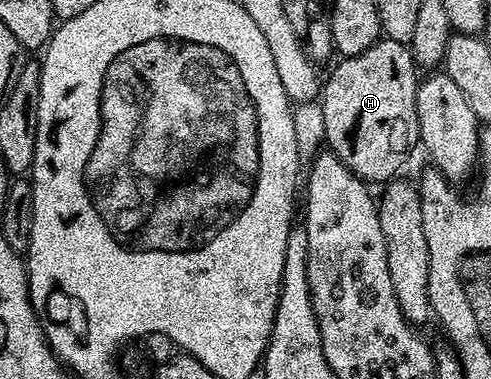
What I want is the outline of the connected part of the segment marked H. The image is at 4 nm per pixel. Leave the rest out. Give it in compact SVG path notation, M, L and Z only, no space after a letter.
M385 37L364 53L337 60L334 72L320 87L324 113L325 146L357 179L367 184L385 184L406 163L410 146L418 139L416 93L420 71L409 46Z

